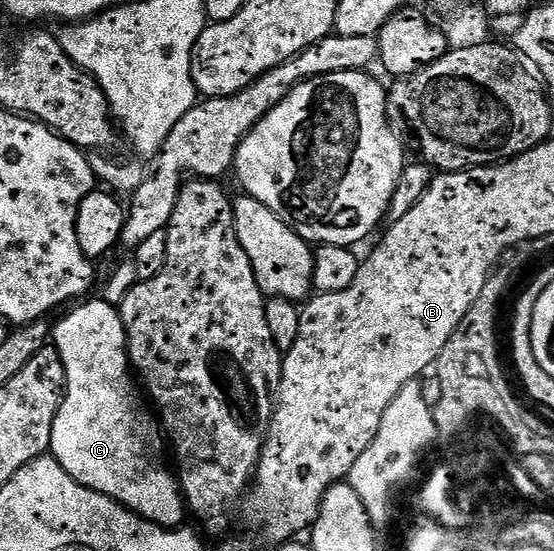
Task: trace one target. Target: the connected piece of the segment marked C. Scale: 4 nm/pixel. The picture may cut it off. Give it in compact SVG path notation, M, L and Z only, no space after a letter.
M95 297L92 303L87 302L88 301L83 301L78 305L72 306L70 308L72 311L69 312L59 324L56 322L53 327L53 346L59 351L59 356L63 362L63 368L67 374L67 381L63 392L63 403L60 405L57 417L53 421L53 437L51 438L50 454L63 466L65 473L69 473L69 477L73 477L73 481L77 481L81 485L85 485L97 493L107 495L111 499L116 499L121 506L127 507L135 515L139 515L143 519L148 519L150 523L156 523L162 527L174 529L184 522L183 515L186 516L188 514L187 505L183 501L183 490L179 487L179 480L176 472L172 470L172 468L170 471L170 469L167 468L166 461L163 460L165 435L161 430L160 420L156 418L152 412L152 416L147 412L148 404L145 402L144 396L141 394L140 388L133 378L133 368L127 358L127 334L125 333L125 325L119 316L119 308L118 306L103 302L102 298L99 297Z

